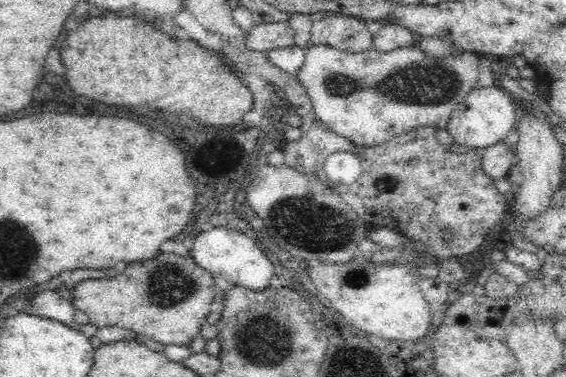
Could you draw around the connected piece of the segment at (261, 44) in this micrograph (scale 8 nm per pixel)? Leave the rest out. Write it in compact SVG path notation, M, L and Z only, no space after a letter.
M287 21L255 24L246 35L246 46L253 51L268 53L272 49L295 45L294 34Z

